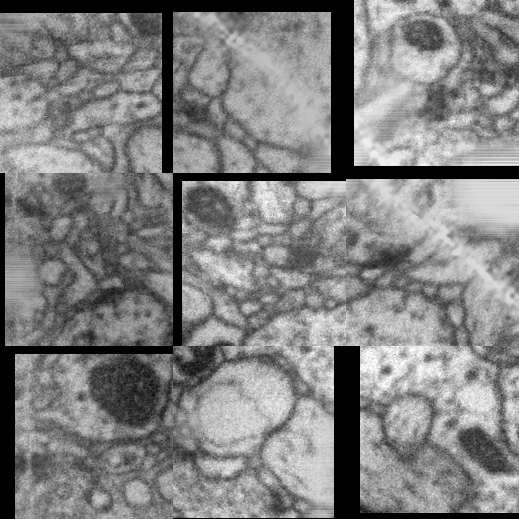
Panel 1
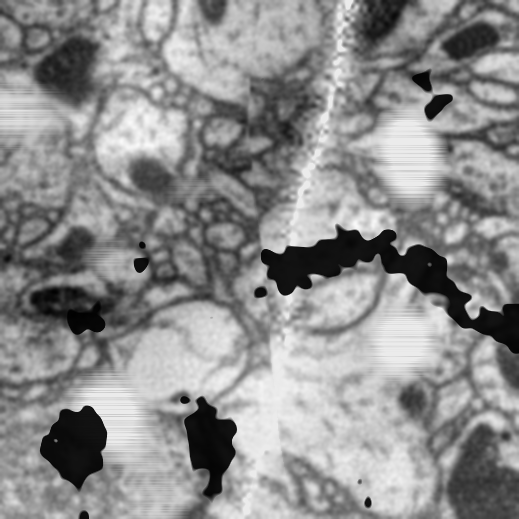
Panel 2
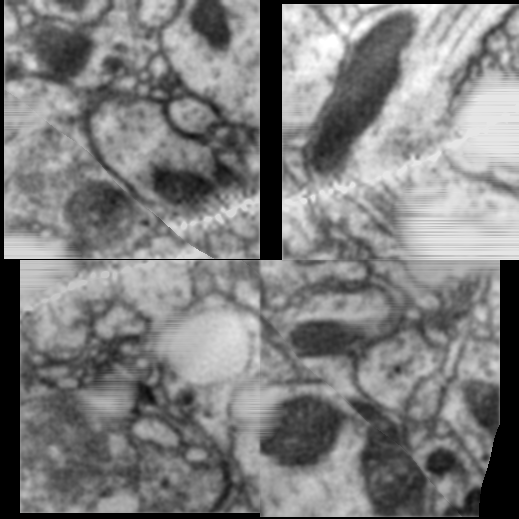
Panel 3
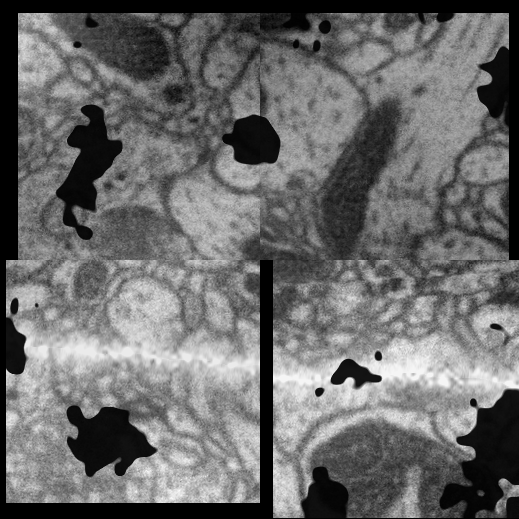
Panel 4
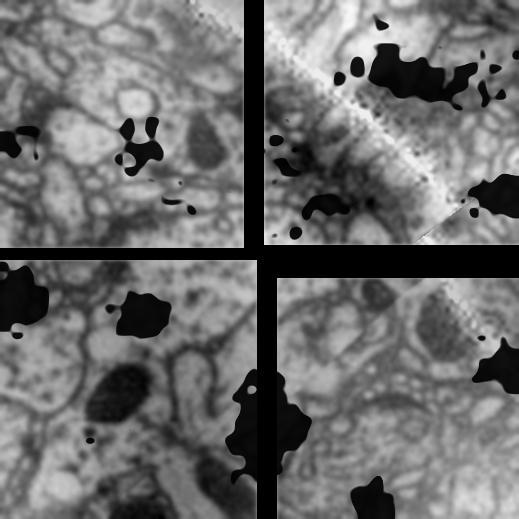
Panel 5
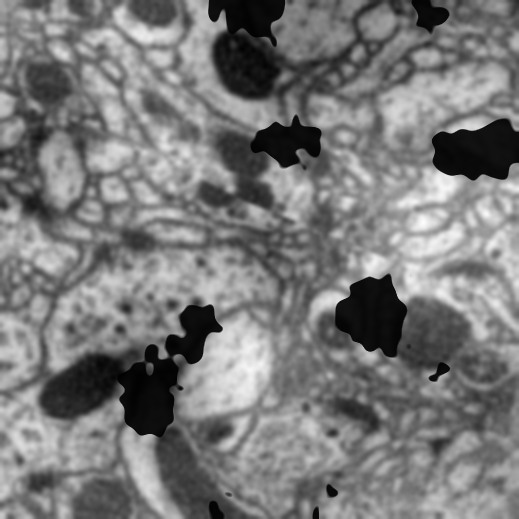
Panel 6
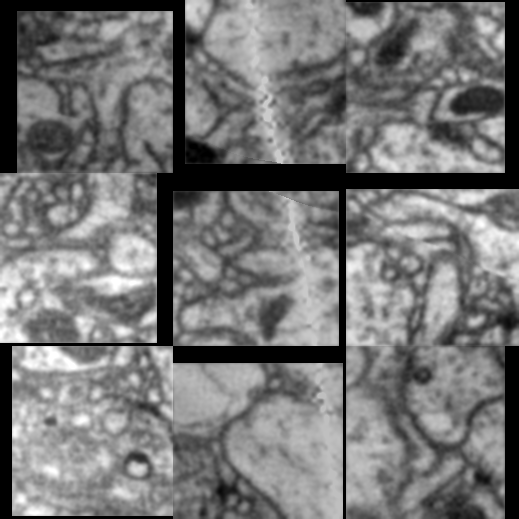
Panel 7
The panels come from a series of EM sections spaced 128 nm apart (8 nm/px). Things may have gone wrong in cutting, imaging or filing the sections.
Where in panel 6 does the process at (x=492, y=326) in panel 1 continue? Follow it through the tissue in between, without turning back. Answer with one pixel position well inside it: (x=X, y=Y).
(x=57, y=160)

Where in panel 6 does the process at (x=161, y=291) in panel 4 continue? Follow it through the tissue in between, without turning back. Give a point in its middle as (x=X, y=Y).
(x=418, y=248)

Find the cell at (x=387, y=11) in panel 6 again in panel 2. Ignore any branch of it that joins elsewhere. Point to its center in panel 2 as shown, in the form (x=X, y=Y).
(x=157, y=22)

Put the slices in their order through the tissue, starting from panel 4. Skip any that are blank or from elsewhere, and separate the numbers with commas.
4, 3, 2, 7, 1, 5, 6

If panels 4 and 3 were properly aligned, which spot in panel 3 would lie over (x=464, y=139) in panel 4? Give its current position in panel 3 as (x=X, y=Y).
(x=452, y=90)

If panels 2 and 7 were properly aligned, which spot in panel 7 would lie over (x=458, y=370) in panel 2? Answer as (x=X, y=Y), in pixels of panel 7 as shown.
(x=457, y=433)

